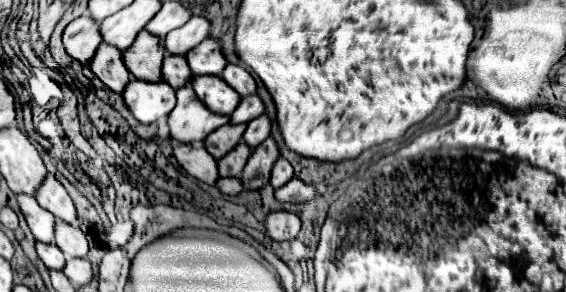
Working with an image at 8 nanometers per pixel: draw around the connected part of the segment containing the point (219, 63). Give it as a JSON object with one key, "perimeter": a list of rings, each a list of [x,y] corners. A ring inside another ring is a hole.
{"perimeter":[[[206,38],[204,42],[200,42],[186,54],[186,58],[194,74],[220,74],[228,64],[220,44],[214,38]]]}

